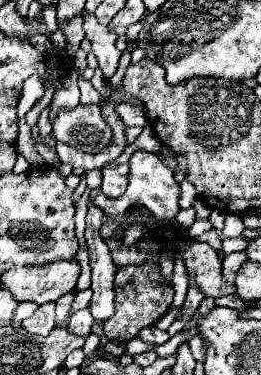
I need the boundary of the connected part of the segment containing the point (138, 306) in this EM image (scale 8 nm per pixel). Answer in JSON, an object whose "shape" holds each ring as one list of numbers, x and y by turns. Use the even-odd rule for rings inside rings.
{"shape":[[147,261,141,267,137,267,137,265,135,267,133,265,119,267,119,271,115,275,115,315,103,327,103,333,107,339,127,343,127,341,135,339,143,327,149,327,157,319,161,319,167,313,167,309,171,307,173,289,169,285,161,287,161,285,149,283,147,281,149,269,151,269,151,261]]}

